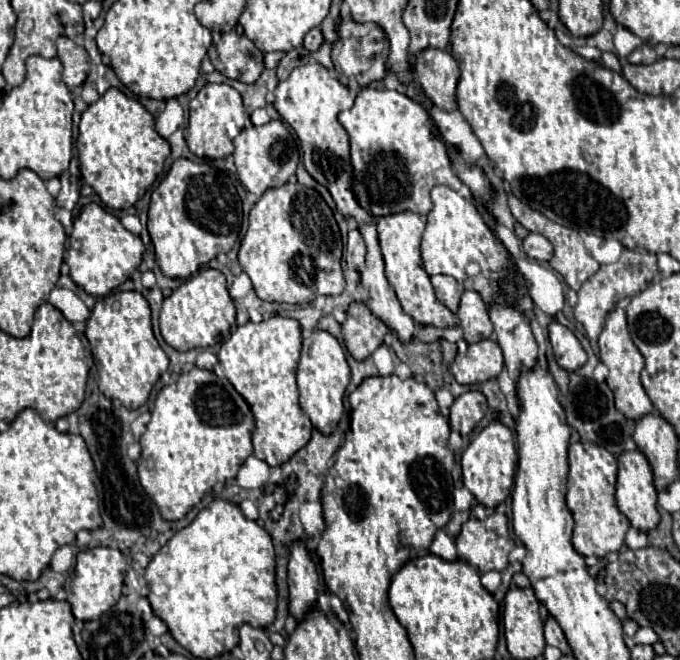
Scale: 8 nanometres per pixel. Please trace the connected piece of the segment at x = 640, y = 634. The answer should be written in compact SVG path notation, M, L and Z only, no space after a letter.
M639 628L635 632L635 636L631 638L631 642L633 644L655 644L655 642L659 642L659 638L651 628Z

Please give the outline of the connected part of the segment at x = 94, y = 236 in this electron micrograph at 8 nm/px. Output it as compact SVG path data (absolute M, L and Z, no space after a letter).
M91 202L83 206L81 214L73 222L73 232L69 236L69 256L67 264L71 268L71 278L77 286L93 296L105 296L123 284L133 270L139 266L143 256L143 242L137 234L123 228L119 218L107 212L103 206Z

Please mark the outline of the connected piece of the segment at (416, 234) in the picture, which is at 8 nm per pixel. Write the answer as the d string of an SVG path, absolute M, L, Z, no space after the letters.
M399 212L399 214L389 214L377 220L377 234L379 234L379 244L381 252L385 258L385 276L389 284L395 288L395 294L401 302L401 308L419 324L431 324L437 328L445 326L455 326L457 316L449 312L437 298L429 280L429 274L423 268L423 260L419 254L419 244L421 244L421 234L425 230L425 220L419 214L411 212Z

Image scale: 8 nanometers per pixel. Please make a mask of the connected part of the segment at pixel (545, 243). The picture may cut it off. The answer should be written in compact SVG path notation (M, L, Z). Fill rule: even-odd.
M527 234L527 238L523 240L523 248L525 248L525 254L533 260L541 260L541 262L547 262L553 254L551 250L551 242L547 238L543 238L541 234Z

